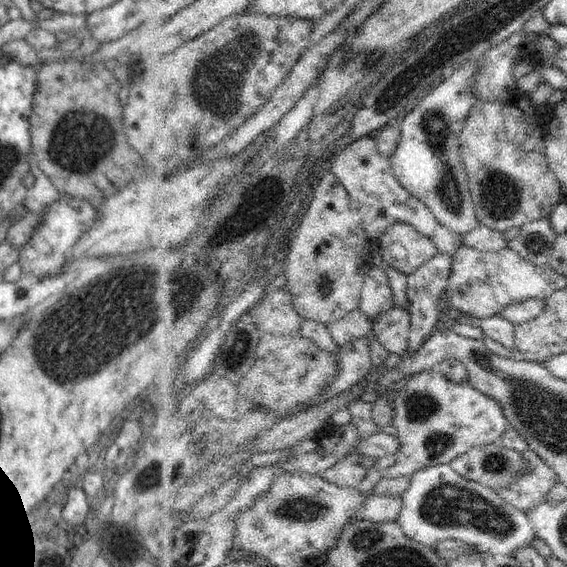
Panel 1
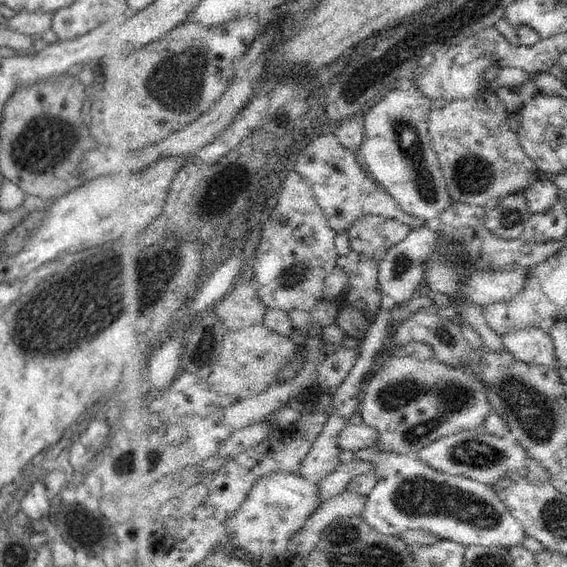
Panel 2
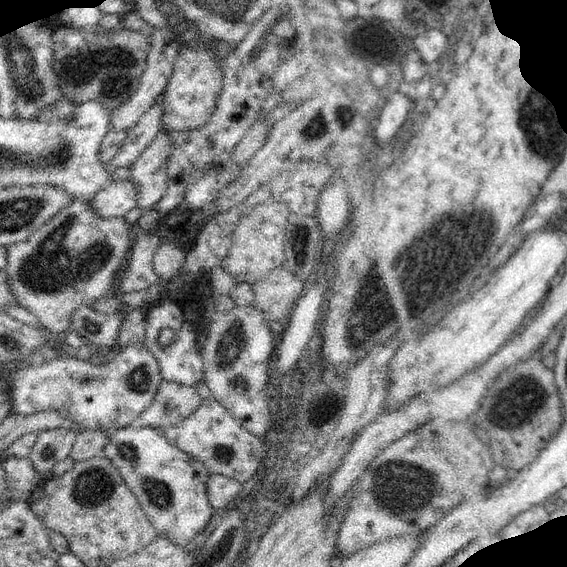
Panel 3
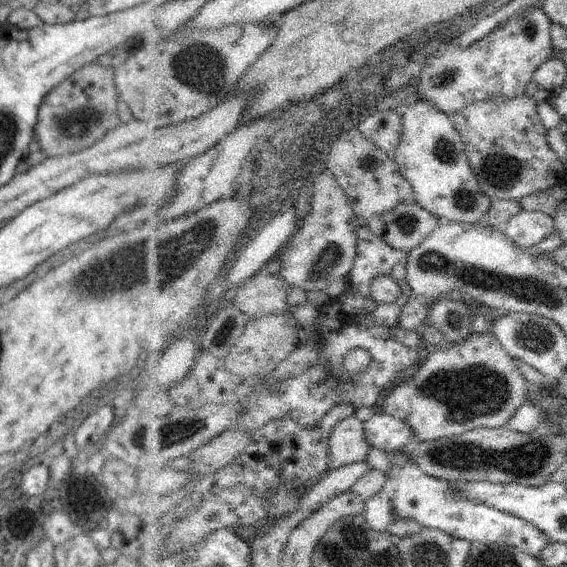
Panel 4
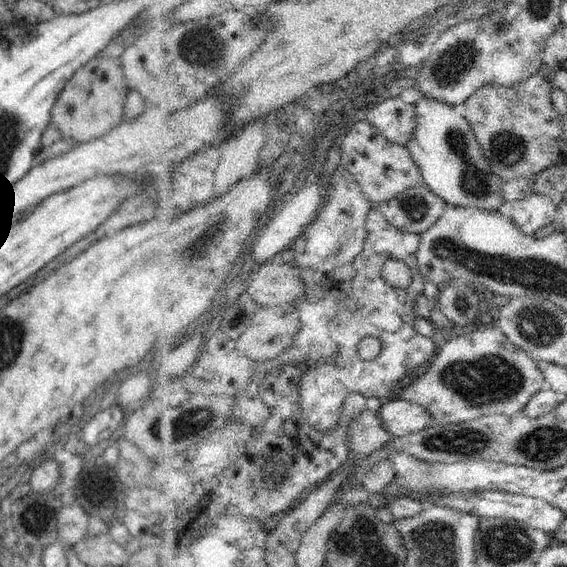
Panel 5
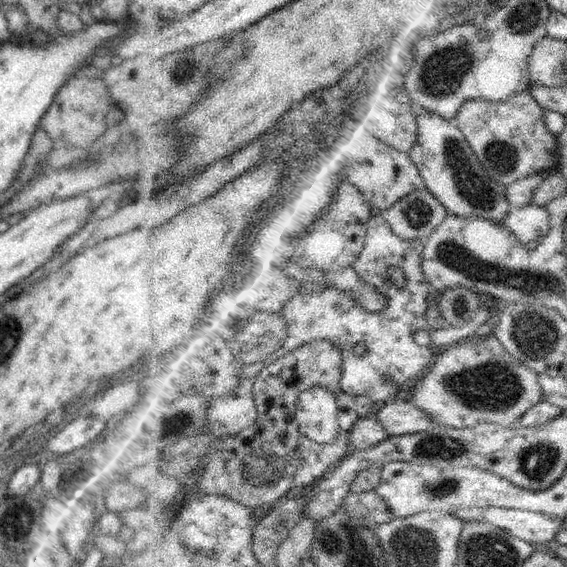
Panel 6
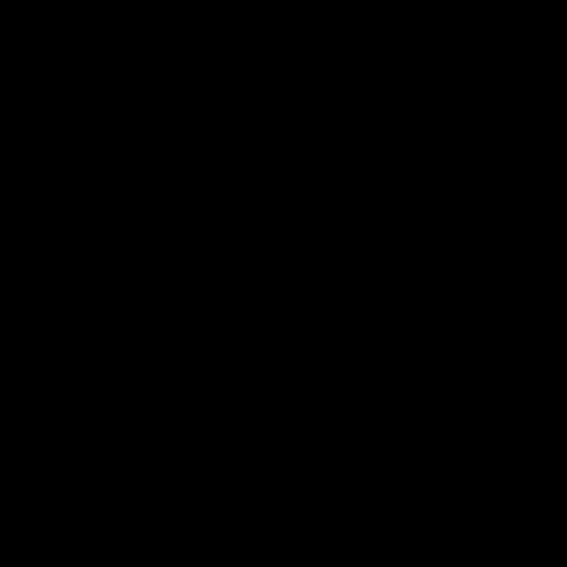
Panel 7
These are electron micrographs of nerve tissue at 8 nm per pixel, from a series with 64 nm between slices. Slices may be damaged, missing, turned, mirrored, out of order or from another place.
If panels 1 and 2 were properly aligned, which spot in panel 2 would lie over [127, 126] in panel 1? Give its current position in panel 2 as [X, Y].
[90, 125]

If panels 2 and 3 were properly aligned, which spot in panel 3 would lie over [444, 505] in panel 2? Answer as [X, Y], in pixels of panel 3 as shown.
[23, 150]

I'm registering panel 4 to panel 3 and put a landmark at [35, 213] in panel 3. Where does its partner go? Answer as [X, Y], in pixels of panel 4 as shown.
[456, 451]

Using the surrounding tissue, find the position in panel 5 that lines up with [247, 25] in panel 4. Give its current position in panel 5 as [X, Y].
[253, 7]

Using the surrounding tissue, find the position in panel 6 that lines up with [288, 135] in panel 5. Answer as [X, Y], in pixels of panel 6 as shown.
[276, 151]

